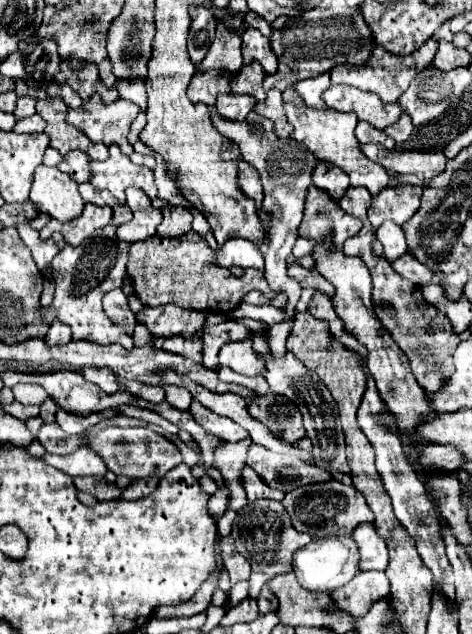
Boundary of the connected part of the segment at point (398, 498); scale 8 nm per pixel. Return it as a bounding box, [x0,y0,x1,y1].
[358,376,454,602]

